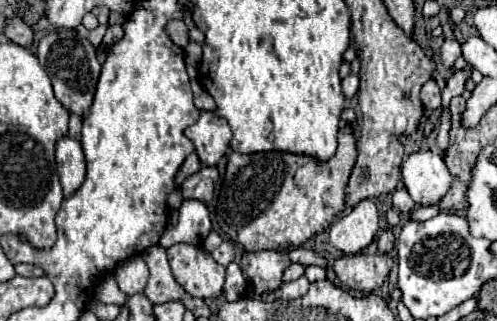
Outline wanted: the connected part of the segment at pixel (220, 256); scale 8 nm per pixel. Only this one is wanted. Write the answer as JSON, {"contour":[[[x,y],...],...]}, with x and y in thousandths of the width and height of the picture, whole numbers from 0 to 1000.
{"contour":[[[451,751],[443,769],[435,769],[435,776],[427,782],[427,801],[431,801],[443,826],[459,832],[459,826],[467,819],[467,807],[471,807],[471,763],[467,763],[463,751]]]}

